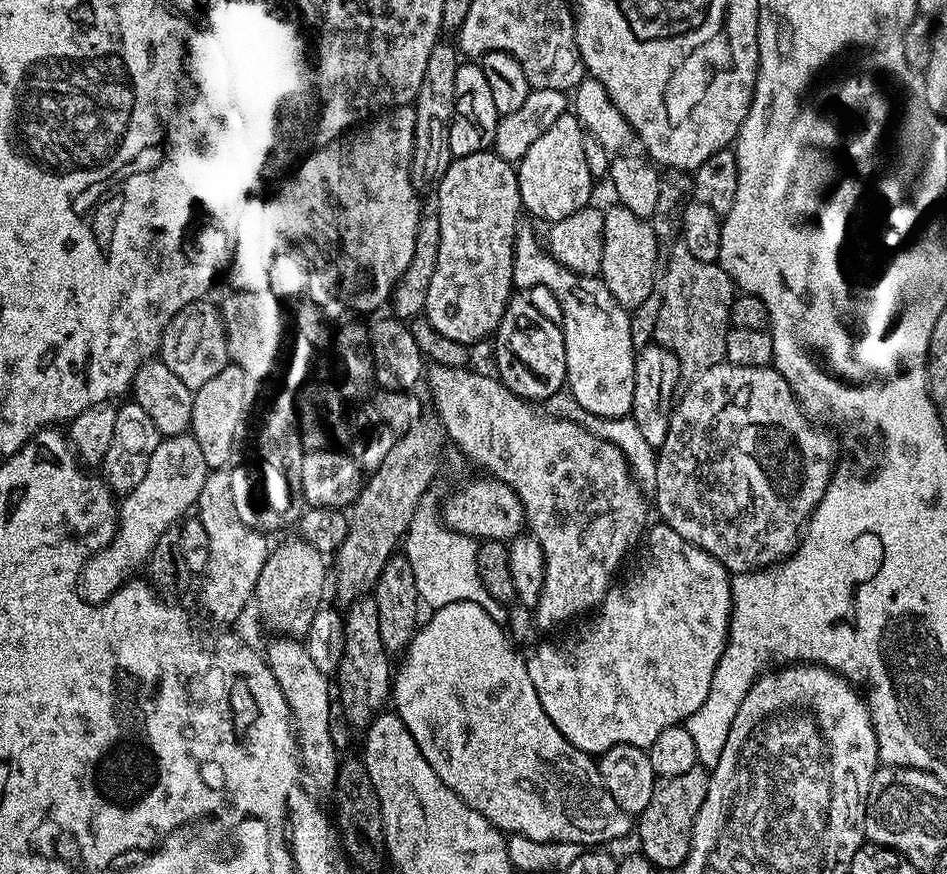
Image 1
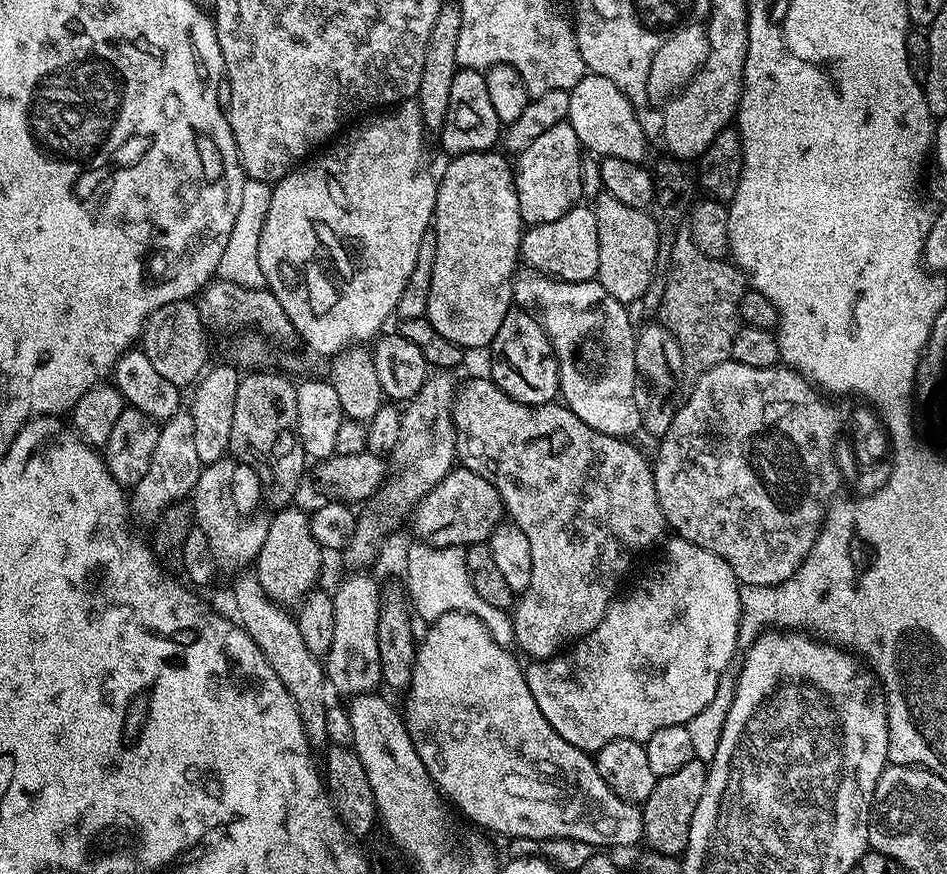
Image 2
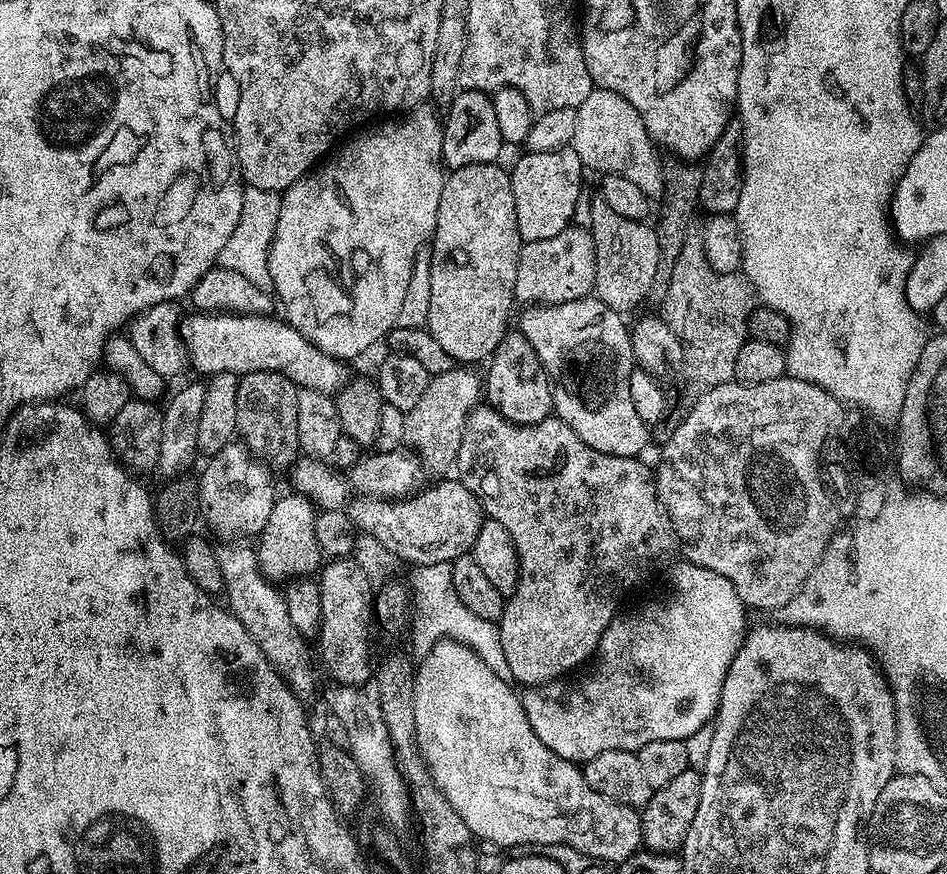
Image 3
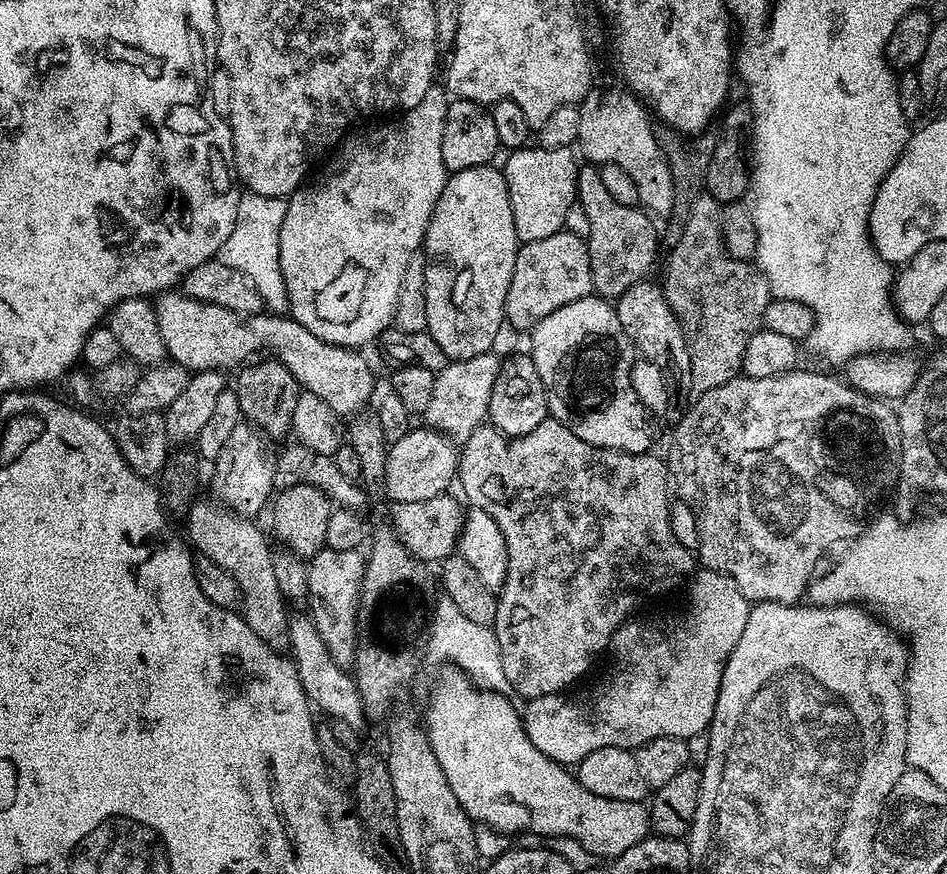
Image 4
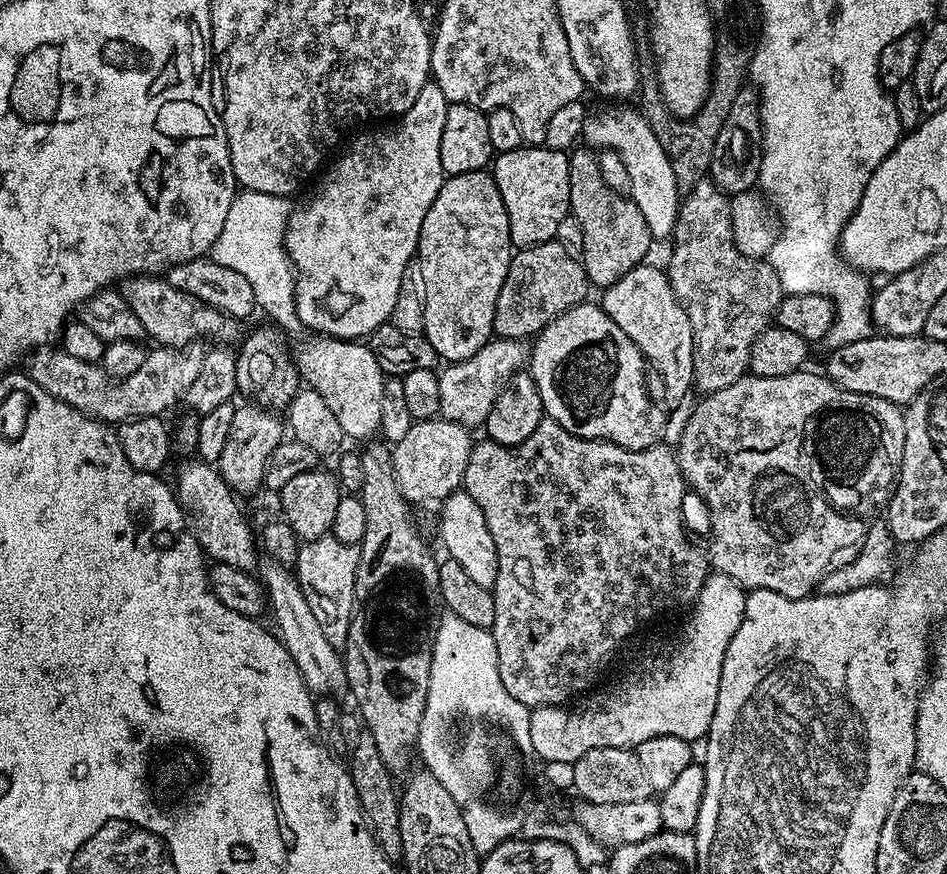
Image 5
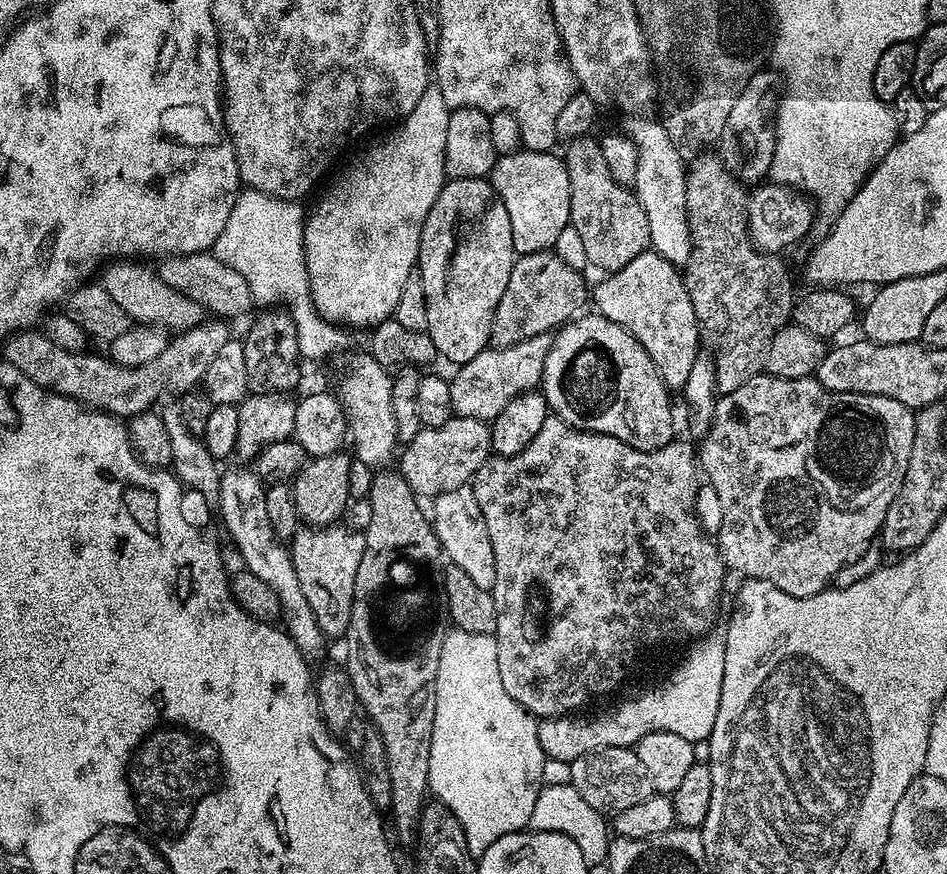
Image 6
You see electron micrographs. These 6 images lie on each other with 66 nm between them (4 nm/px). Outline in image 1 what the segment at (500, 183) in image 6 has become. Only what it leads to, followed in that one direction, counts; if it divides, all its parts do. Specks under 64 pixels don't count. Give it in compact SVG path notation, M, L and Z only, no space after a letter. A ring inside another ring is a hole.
M566 114L546 130L547 136L537 138L534 146L526 150L526 154L518 161L518 190L520 191L520 203L523 209L537 216L540 220L555 222L562 218L570 218L578 210L589 207L592 196L592 168L588 165L588 152L584 149L586 131L579 118L575 114Z

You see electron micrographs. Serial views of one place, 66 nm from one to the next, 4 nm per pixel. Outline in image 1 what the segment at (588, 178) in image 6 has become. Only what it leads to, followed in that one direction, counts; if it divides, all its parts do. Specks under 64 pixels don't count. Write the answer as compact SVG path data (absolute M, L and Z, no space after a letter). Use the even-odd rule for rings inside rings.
M618 202L613 203L612 209L604 212L602 266L598 276L624 308L633 310L649 297L650 290L654 288L657 253L658 243L649 221L638 218L638 214L626 210Z

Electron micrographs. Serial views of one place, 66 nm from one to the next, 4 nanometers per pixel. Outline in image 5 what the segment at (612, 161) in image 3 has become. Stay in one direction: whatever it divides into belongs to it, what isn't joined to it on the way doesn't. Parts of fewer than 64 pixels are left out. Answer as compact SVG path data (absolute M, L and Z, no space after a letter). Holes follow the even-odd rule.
M610 104L608 108L591 111L583 126L583 141L596 150L612 148L624 157L630 173L630 198L642 212L642 218L646 218L646 226L650 226L653 237L671 237L676 231L682 203L673 164L644 113L635 107L632 109L620 105L624 104Z

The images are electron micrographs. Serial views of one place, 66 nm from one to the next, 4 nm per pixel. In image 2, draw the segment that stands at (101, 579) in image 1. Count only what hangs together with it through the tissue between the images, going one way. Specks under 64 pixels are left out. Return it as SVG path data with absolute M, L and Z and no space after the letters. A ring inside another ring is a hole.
M181 410L159 425L158 446L150 462L150 470L136 484L130 496L130 512L140 520L155 522L172 504L191 497L200 477L201 463L194 446L194 418L191 411Z

